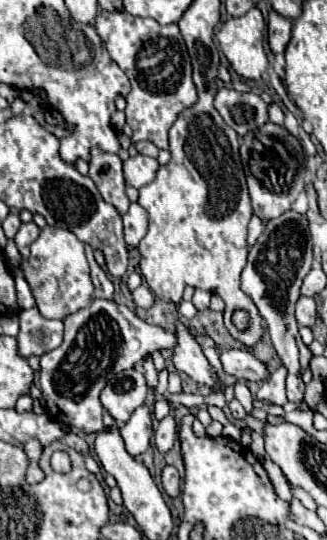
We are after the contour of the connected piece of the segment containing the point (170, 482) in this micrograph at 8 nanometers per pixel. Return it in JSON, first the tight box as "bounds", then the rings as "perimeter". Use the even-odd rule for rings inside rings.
{"bounds":[161,466,181,496],"perimeter":[[[165,466],[163,472],[161,472],[161,482],[163,482],[163,488],[169,496],[177,496],[179,494],[179,486],[181,486],[181,476],[177,472],[175,466]]]}

